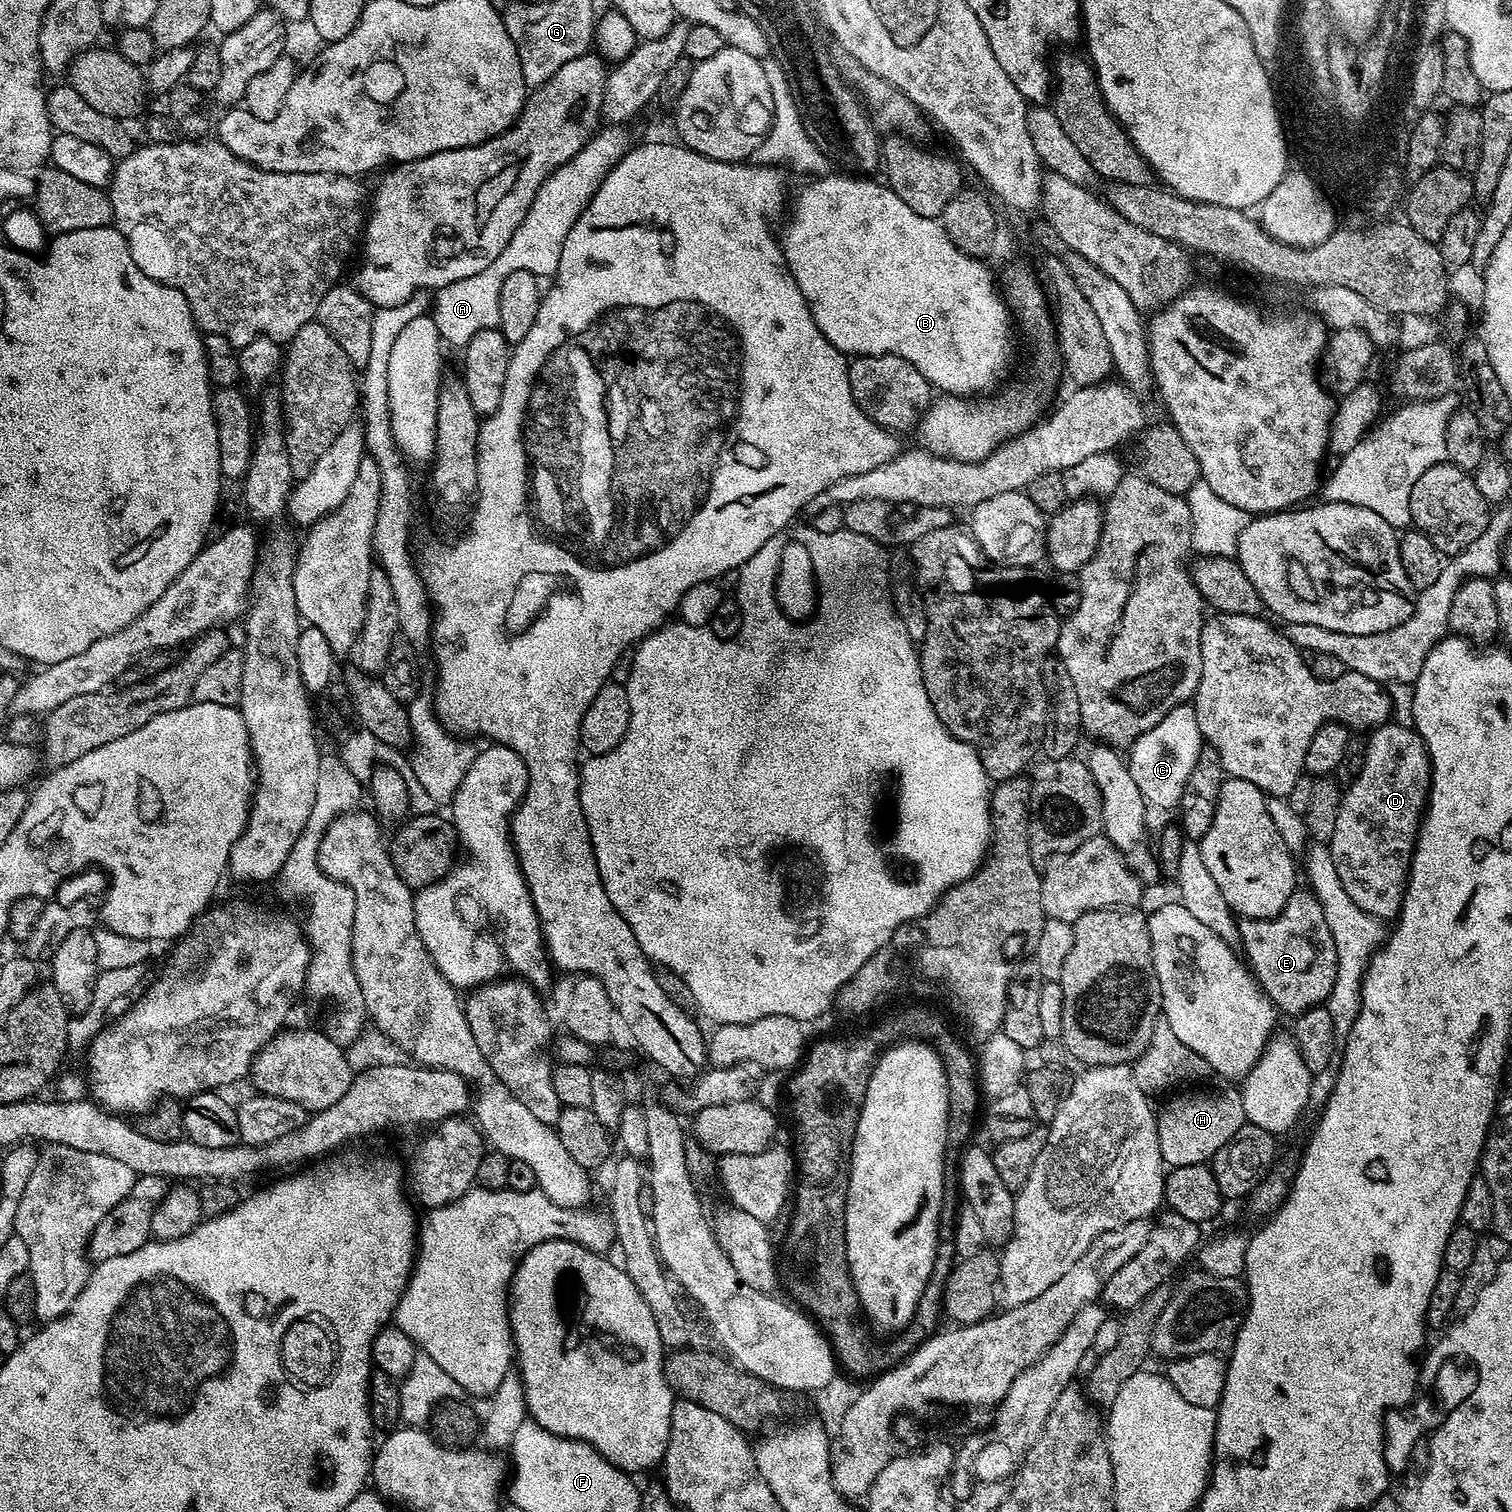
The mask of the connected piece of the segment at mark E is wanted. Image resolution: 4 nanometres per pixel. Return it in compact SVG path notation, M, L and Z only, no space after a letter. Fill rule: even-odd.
M1297 890L1286 902L1286 906L1276 916L1270 918L1247 918L1239 921L1240 948L1246 957L1247 967L1250 969L1259 989L1271 1000L1272 1005L1281 1013L1289 1012L1292 1018L1311 1008L1319 1008L1325 1003L1334 988L1336 958L1334 940L1330 929L1323 918L1322 903L1311 890Z

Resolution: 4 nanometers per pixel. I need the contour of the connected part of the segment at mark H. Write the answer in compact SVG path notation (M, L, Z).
M1228 1086L1225 1092L1196 1092L1193 1096L1180 1096L1164 1109L1159 1109L1156 1118L1158 1146L1169 1169L1178 1166L1208 1164L1242 1130L1246 1122L1246 1109L1242 1107L1240 1088Z

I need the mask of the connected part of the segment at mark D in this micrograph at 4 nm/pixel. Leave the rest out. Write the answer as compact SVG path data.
M1389 722L1371 729L1369 736L1372 737L1367 737L1364 745L1362 770L1358 778L1343 789L1333 838L1327 843L1338 870L1338 879L1350 894L1351 901L1381 922L1395 921L1400 915L1404 891L1408 888L1408 872L1412 869L1412 849L1416 847L1416 836L1428 803L1428 783L1432 781L1432 766L1428 762L1424 739L1417 734L1415 727L1405 724Z

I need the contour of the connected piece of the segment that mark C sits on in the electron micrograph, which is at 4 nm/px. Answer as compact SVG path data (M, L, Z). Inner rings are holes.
M1191 703L1170 710L1170 714L1166 714L1158 726L1150 726L1146 734L1131 744L1126 752L1127 766L1145 805L1179 809L1182 790L1186 790L1186 778L1190 778L1190 773L1194 771L1194 762L1198 762L1198 754L1205 744L1198 730L1196 709Z

